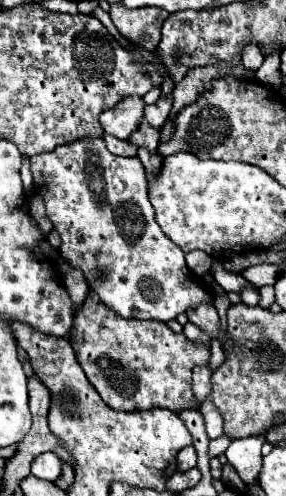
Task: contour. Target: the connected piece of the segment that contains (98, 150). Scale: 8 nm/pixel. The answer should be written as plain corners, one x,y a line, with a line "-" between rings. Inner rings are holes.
82,138
30,158
34,186
44,186
52,192
42,194
42,198
46,202
46,216
62,238
60,254
84,272
90,290
94,290
102,302
122,318
168,322
198,304
212,304
213,293
198,280
192,280
194,274
188,272
182,250
160,230
154,218
154,208
148,200
148,182
138,157
118,158
110,154
102,138
92,138
90,144
92,148
88,148
88,138

